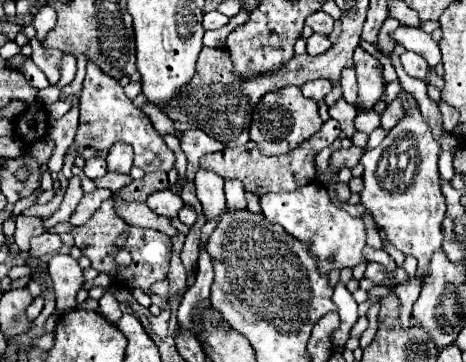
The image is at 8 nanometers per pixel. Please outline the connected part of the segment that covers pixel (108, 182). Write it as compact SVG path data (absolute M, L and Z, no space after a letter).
M106 173L104 177L98 177L94 179L96 187L108 187L112 193L120 191L124 185L128 185L132 181L130 175L116 175L116 173Z

